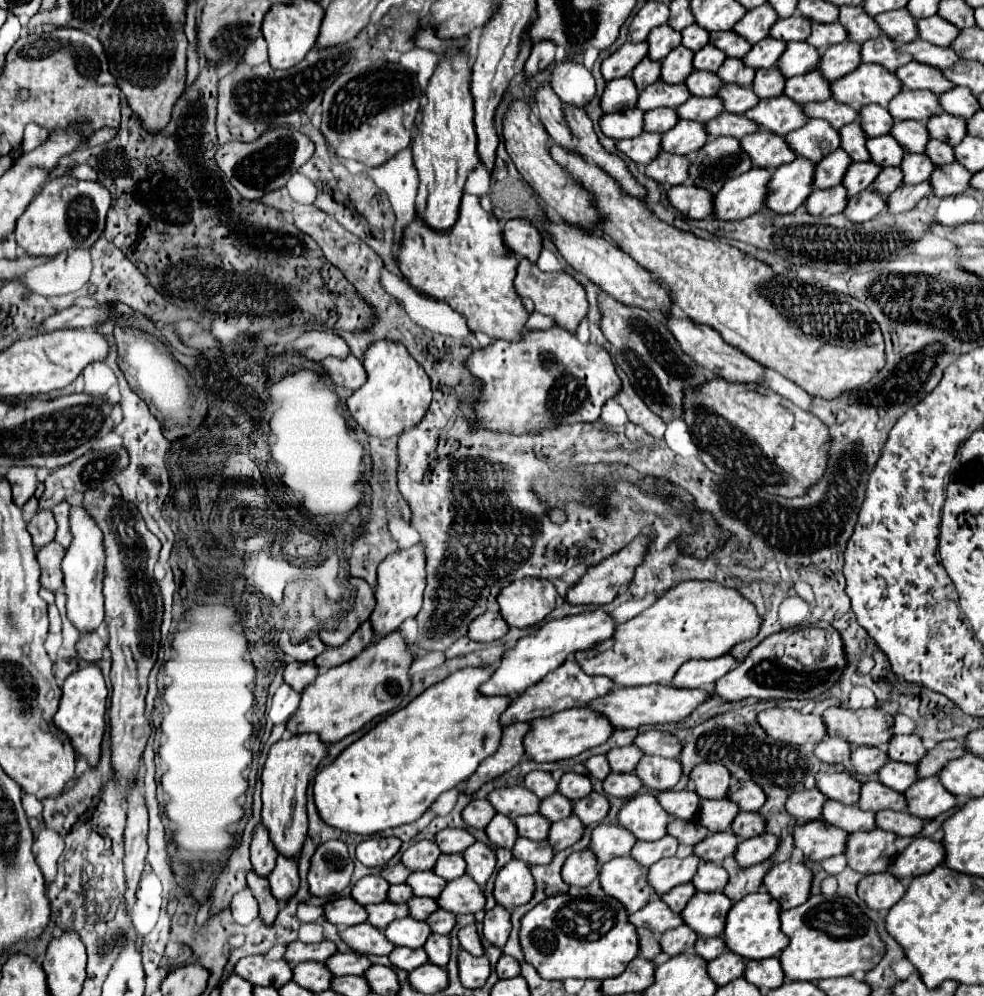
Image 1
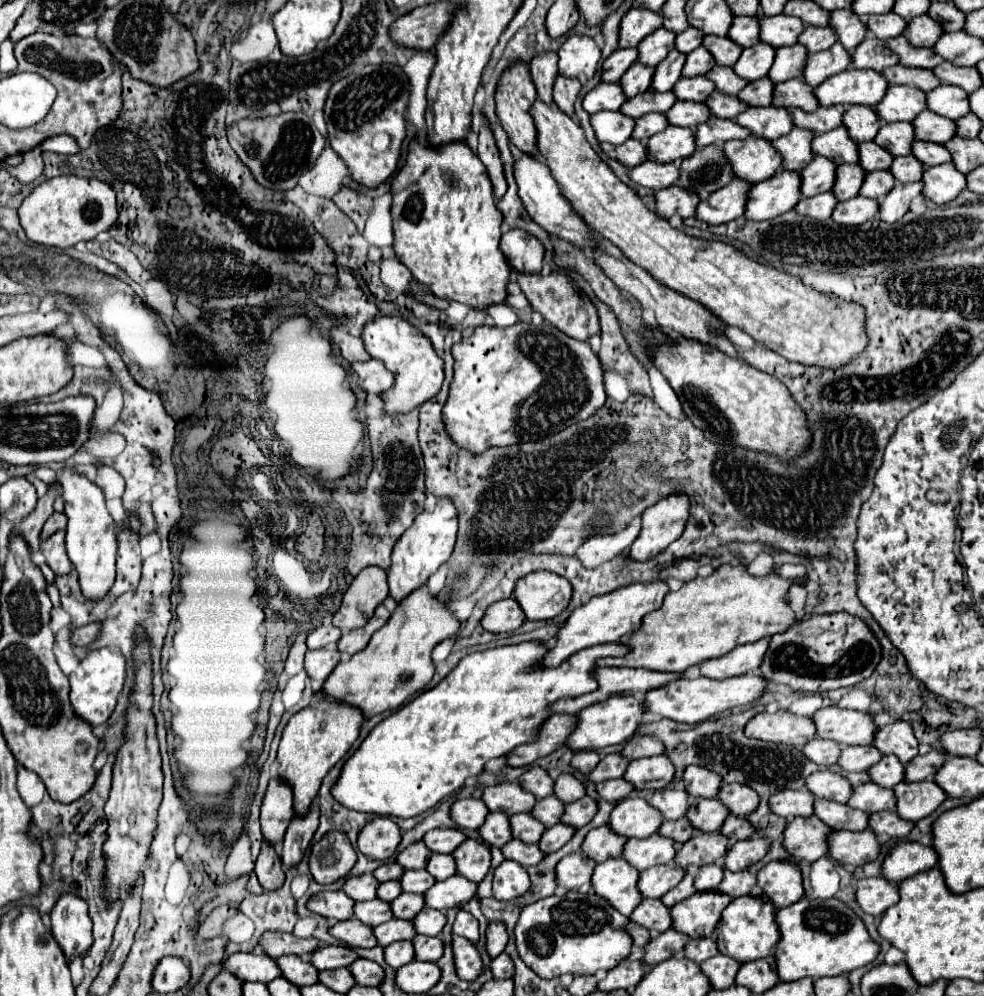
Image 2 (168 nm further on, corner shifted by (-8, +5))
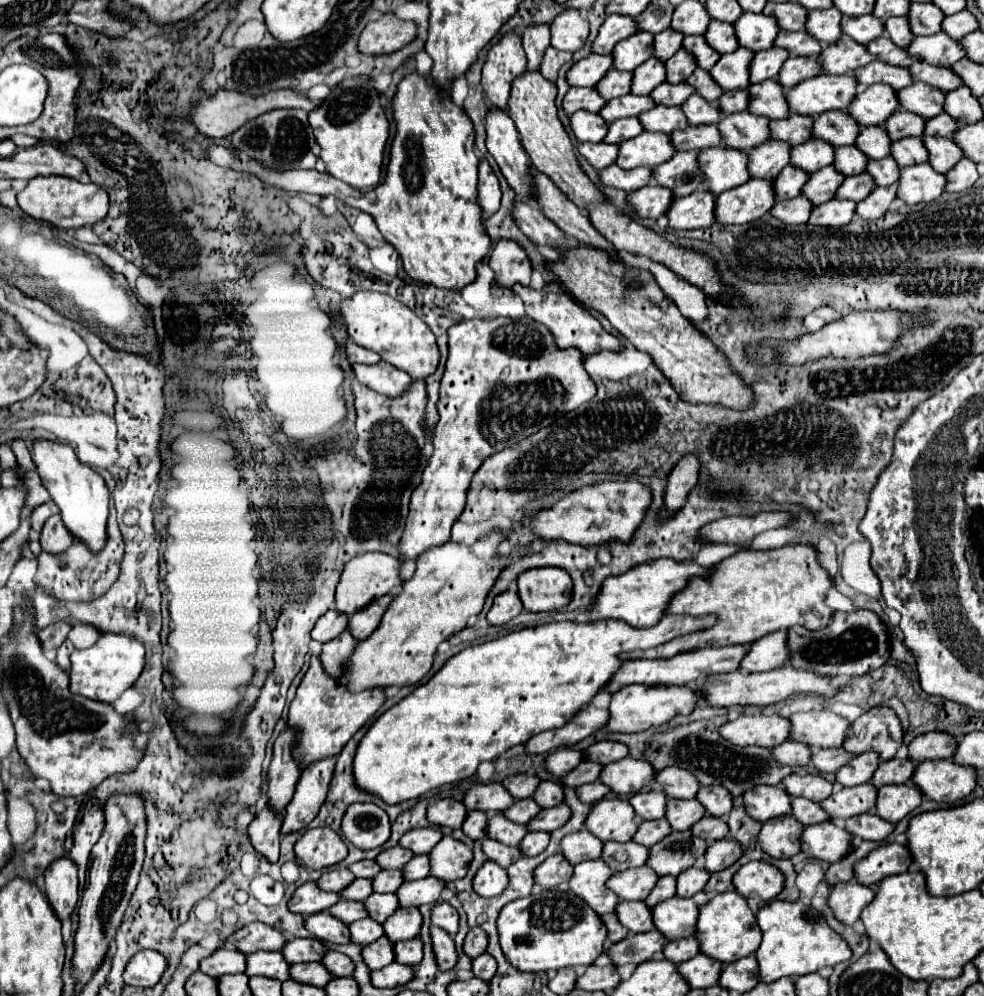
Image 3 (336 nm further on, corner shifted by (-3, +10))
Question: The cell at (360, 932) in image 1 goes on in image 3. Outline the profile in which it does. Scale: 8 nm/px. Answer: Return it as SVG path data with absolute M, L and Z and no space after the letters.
M329 911L307 917L305 929L325 943L349 943L349 927Z

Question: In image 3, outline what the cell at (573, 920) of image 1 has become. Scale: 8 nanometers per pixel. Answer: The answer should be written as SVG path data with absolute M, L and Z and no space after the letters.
M545 891L515 899L501 909L497 927L501 949L509 963L529 973L591 965L605 951L607 941L607 927L601 923L601 917L571 891Z

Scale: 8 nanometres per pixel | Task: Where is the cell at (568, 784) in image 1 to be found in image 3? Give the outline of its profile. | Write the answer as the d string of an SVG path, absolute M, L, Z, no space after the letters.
M547 779L547 781L541 781L537 791L533 793L533 799L537 799L537 803L547 809L547 807L555 807L559 803L563 803L565 799L565 787L561 781L553 781L553 779Z

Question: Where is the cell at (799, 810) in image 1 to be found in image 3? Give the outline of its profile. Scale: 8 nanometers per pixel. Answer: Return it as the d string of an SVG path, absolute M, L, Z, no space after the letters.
M755 785L743 795L747 813L757 821L767 821L791 813L791 795L781 787Z

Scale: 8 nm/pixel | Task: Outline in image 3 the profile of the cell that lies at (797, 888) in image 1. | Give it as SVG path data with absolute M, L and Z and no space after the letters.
M751 861L735 873L733 883L743 897L761 897L767 903L783 891L785 875L775 865L769 865L765 861Z

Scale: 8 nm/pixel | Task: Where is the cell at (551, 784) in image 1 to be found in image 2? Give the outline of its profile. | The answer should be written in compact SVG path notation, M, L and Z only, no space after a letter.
M532 766L530 770L526 770L526 774L520 778L520 786L528 792L532 792L536 798L546 798L552 794L554 788L554 780L550 778L550 774L540 768L540 766Z

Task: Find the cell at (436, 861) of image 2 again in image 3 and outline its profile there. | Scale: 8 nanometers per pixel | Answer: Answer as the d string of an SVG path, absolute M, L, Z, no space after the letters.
M415 855L415 857L403 867L405 881L425 879L429 873L431 873L431 867L429 867L429 855Z

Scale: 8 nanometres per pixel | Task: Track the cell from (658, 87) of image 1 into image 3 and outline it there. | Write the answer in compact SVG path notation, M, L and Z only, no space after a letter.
M625 95L625 97L617 97L611 99L599 113L603 115L603 119L607 123L613 123L621 117L637 117L643 111L649 111L651 107L655 107L655 101L649 95Z

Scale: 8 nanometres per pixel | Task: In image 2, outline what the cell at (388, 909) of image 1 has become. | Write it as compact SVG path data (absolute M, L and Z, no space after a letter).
M376 898L368 900L368 902L356 902L354 904L354 918L366 926L378 926L380 922L386 922L392 918L390 904L376 900Z

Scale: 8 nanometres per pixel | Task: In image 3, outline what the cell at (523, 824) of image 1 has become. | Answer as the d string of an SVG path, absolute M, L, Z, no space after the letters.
M495 813L491 817L489 817L489 827L487 827L487 835L491 839L497 839L497 841L501 841L505 845L519 845L521 839L527 835L525 825L509 821L503 813Z

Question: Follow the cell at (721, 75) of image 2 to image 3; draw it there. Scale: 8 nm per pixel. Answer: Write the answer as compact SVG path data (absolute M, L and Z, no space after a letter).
M695 69L693 75L687 79L687 83L693 83L693 87L697 87L697 93L709 99L709 103L715 103L723 93L723 89L713 81L709 71L703 71L703 69Z

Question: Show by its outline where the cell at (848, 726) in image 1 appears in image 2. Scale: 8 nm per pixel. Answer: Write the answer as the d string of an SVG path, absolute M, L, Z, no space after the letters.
M838 706L818 710L812 720L816 724L816 738L834 740L846 746L866 746L872 742L876 732L870 714Z

